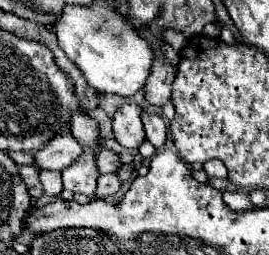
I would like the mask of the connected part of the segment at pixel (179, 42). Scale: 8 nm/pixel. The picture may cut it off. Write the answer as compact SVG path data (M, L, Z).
M169 29L169 33L165 33L165 43L169 43L175 51L181 51L185 47L187 39L185 39L183 33L177 33L175 29Z

